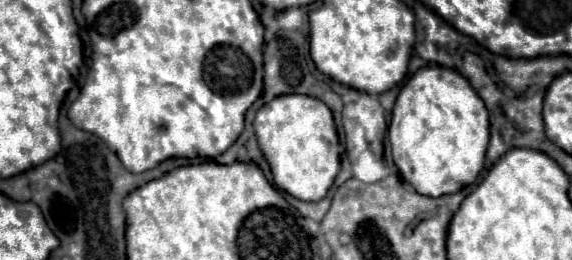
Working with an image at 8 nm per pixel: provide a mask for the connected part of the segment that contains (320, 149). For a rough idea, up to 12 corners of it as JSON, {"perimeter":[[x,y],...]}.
{"perimeter":[[277,96],[253,128],[279,188],[325,198],[339,172],[333,114]]}

